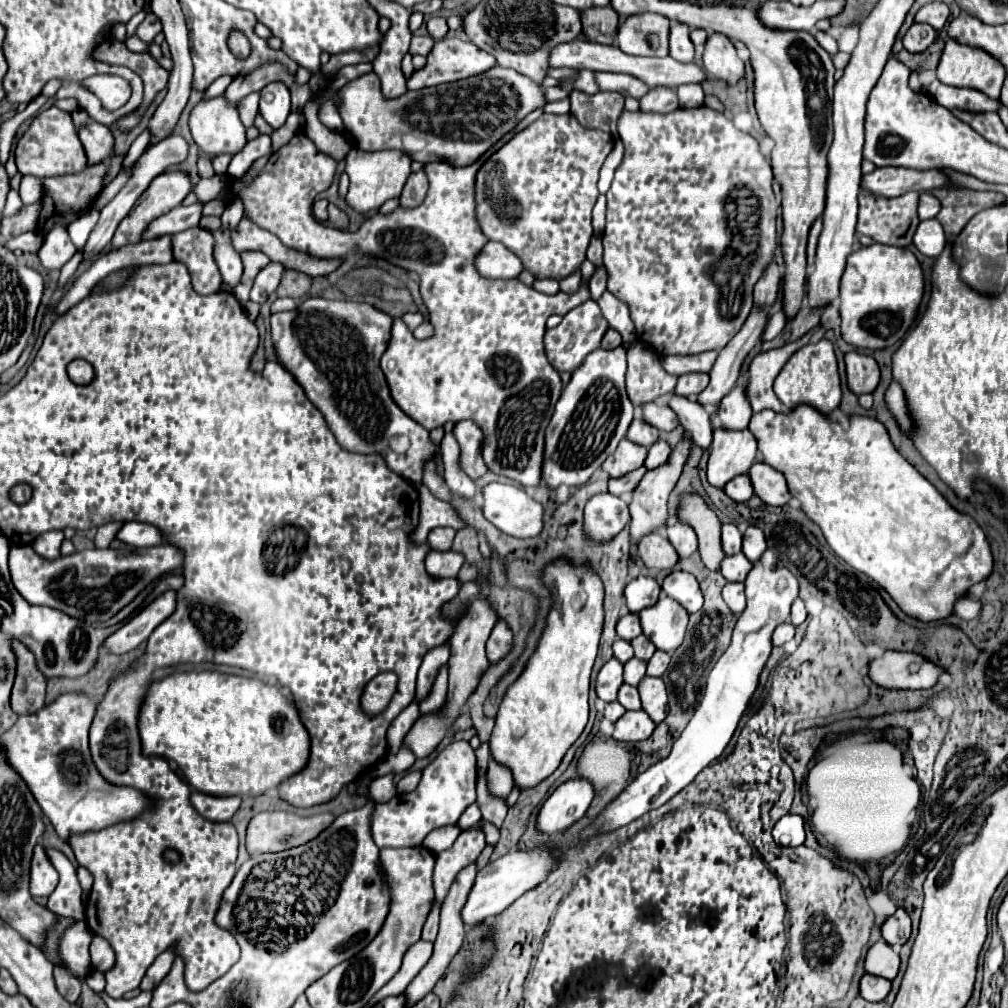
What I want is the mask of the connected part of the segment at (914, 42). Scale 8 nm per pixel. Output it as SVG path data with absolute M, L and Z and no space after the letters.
M915 22L915 24L907 30L907 34L903 36L903 46L905 46L905 50L917 54L917 52L927 50L927 48L933 44L933 40L935 40L933 28L931 28L929 24L917 24L917 22Z

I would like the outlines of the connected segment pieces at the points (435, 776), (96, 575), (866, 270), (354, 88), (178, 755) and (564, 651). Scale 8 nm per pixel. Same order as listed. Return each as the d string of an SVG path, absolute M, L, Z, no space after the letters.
M469 742L449 744L425 770L419 786L405 794L395 796L387 804L377 804L373 812L373 840L379 848L403 848L403 846L421 846L425 836L447 824L457 824L461 814L477 798L477 770L475 770L475 752Z
M159 544L141 550L83 550L55 560L41 558L31 546L11 546L9 570L15 588L29 604L51 606L87 624L105 622L129 604L157 576L179 570L183 564L181 550L171 544Z
M871 244L849 254L841 276L841 336L857 348L887 348L899 342L917 316L923 296L923 272L907 248Z
M493 66L483 74L431 86L425 90L407 90L401 98L381 98L375 72L347 82L341 90L341 114L345 130L357 138L357 148L365 152L405 150L421 164L453 162L469 166L509 134L529 112L543 108L543 88L515 70Z
M211 670L173 672L153 680L141 704L139 736L141 752L175 760L195 790L213 796L263 794L301 772L309 760L309 734L299 720L295 704L285 698L279 688L267 686L257 678L229 676Z
M557 560L545 568L543 582L553 592L553 598L557 598L557 604L553 604L549 612L547 628L541 636L537 652L531 656L523 674L509 686L499 706L495 728L489 740L491 758L497 764L507 766L511 770L513 784L519 790L535 788L539 782L551 776L561 764L571 744L581 736L587 724L587 716L589 716L589 704L587 704L589 676L591 676L591 668L597 656L597 646L599 646L599 636L601 636L601 626L603 626L603 584L593 570L575 568L573 564L565 560Z

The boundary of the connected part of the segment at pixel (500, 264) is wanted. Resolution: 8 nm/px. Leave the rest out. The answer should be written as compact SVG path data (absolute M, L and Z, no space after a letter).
M489 242L477 256L477 270L485 278L517 278L523 270L521 260L499 242Z

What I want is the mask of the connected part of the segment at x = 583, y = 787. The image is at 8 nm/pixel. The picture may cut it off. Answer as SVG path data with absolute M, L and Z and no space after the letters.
M575 776L563 782L545 802L537 818L541 832L561 832L575 824L589 808L589 802L595 796L595 788L589 780Z

